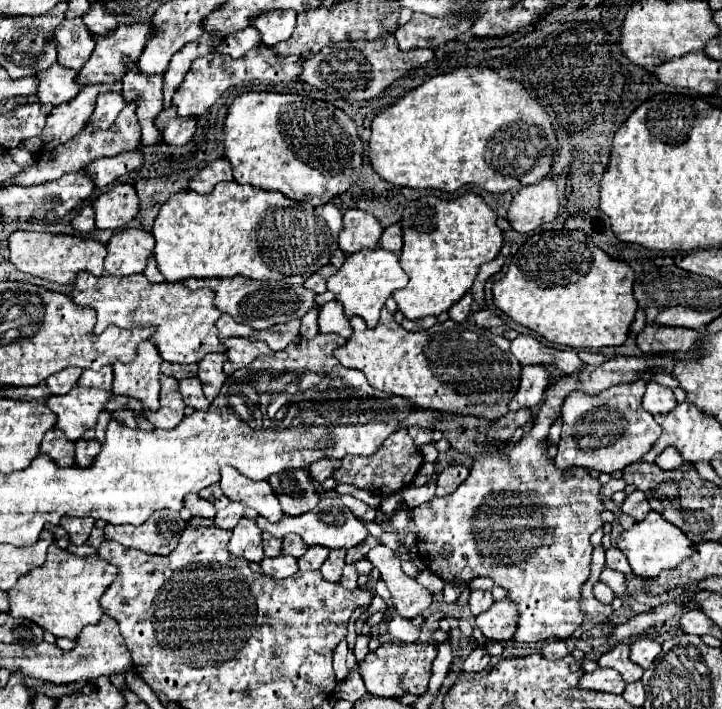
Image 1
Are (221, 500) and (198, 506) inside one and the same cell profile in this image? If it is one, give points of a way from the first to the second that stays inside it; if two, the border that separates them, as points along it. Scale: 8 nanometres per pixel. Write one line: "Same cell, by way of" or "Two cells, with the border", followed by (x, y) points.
Two cells, with the border (199, 493), (202, 498), (205, 498), (206, 500), (212, 502), (212, 504), (214, 504), (214, 506), (217, 509)

